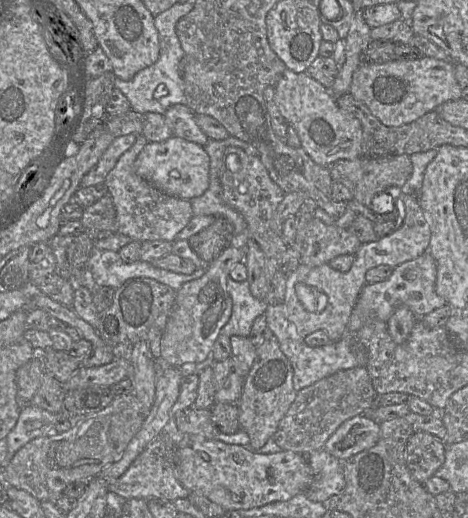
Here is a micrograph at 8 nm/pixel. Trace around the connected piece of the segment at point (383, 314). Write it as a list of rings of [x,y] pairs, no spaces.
[[[429,252],[416,259],[402,263],[394,268],[391,276],[385,281],[366,284],[362,289],[347,326],[349,334],[355,334],[367,320],[377,319],[388,322],[399,305],[407,306],[416,317],[422,318],[447,302],[435,292],[437,276],[436,263]]]

